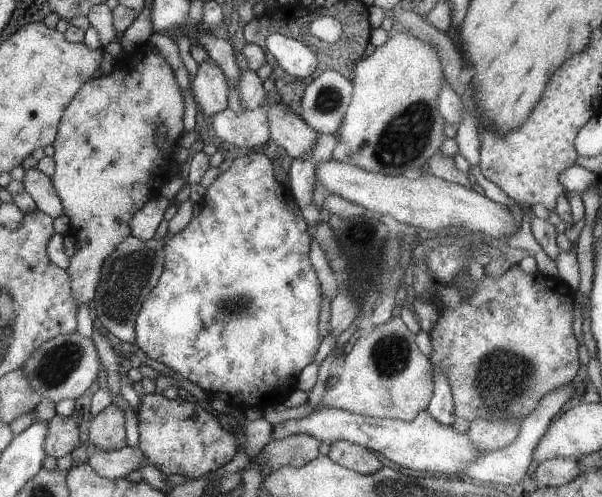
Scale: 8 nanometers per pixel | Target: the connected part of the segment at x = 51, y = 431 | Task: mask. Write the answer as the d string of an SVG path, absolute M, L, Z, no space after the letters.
M55 414L47 423L47 434L43 444L46 456L53 459L63 457L79 444L79 432L75 422L70 418Z

